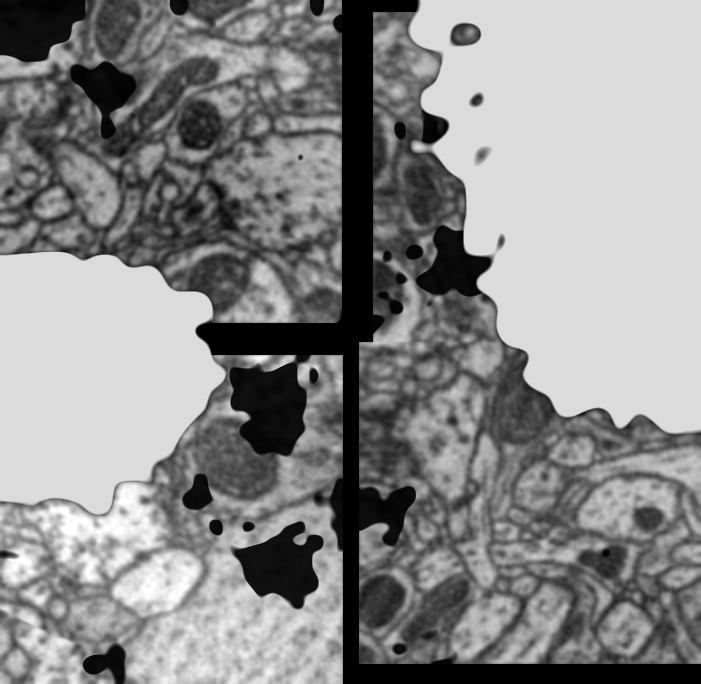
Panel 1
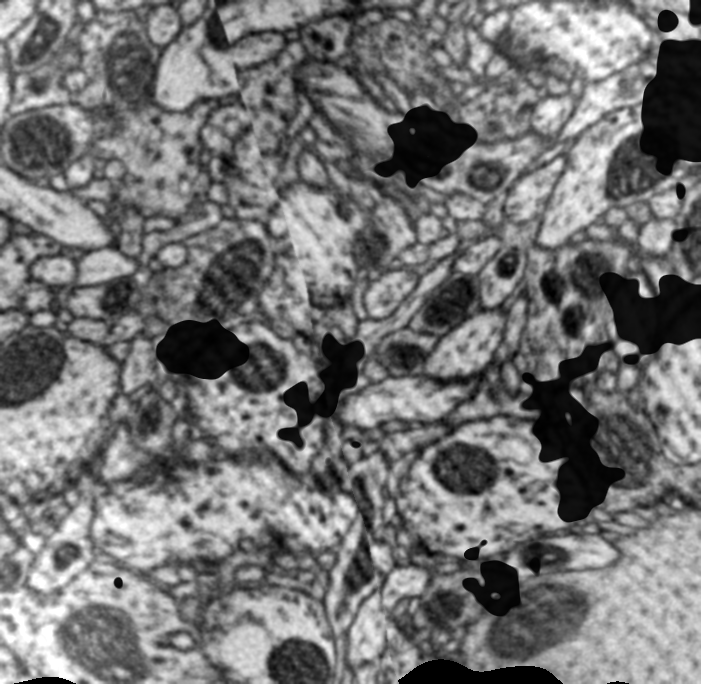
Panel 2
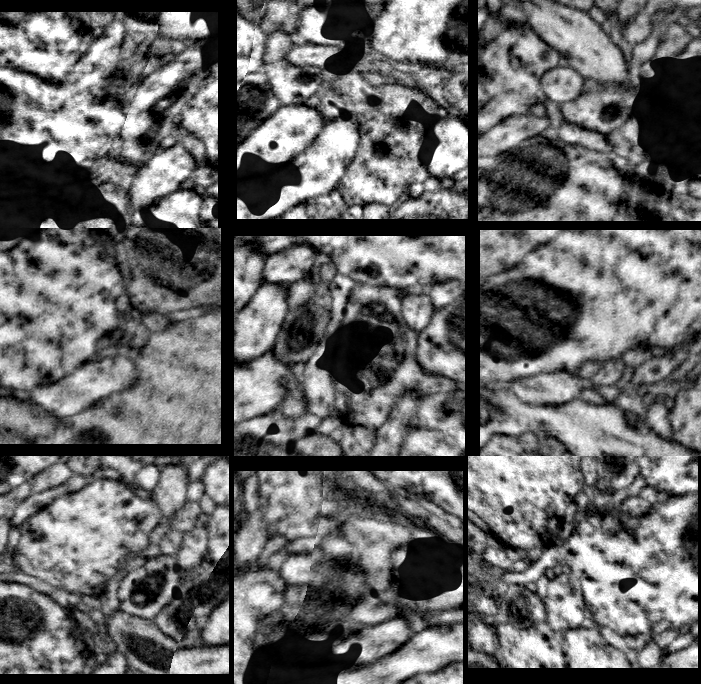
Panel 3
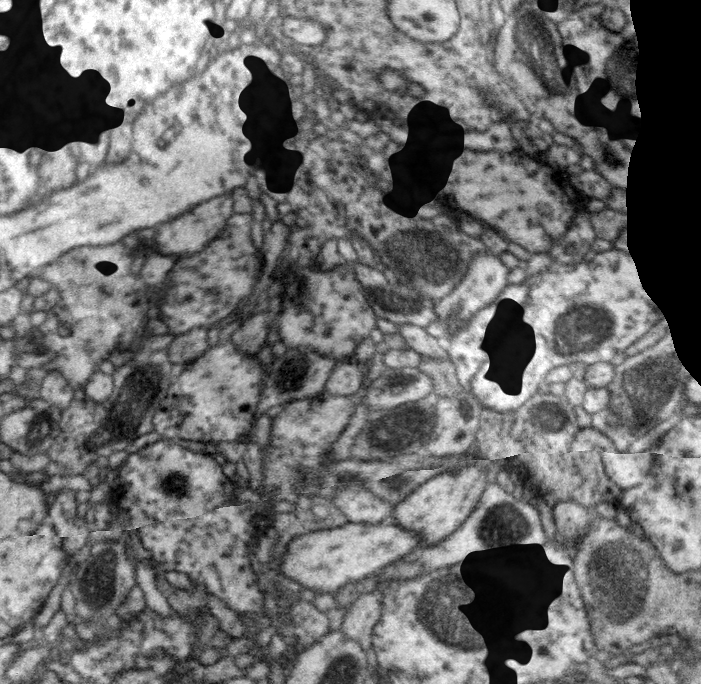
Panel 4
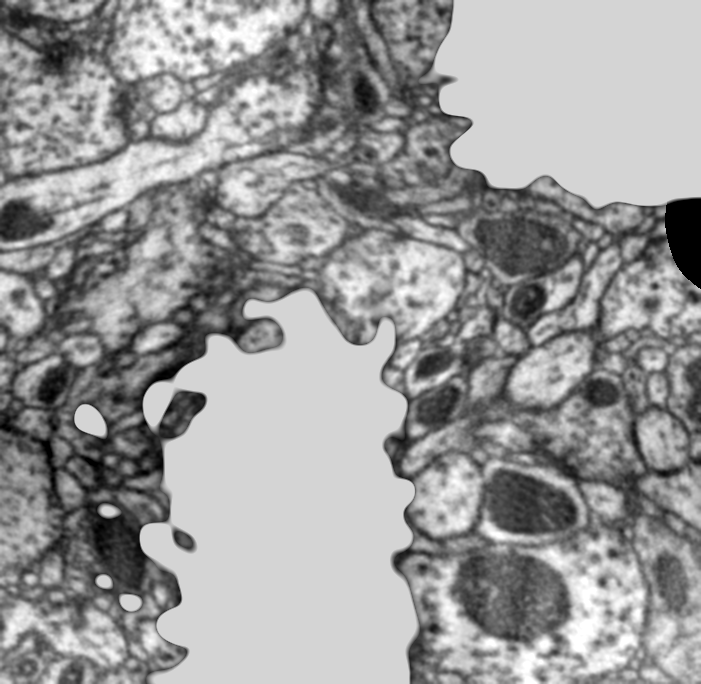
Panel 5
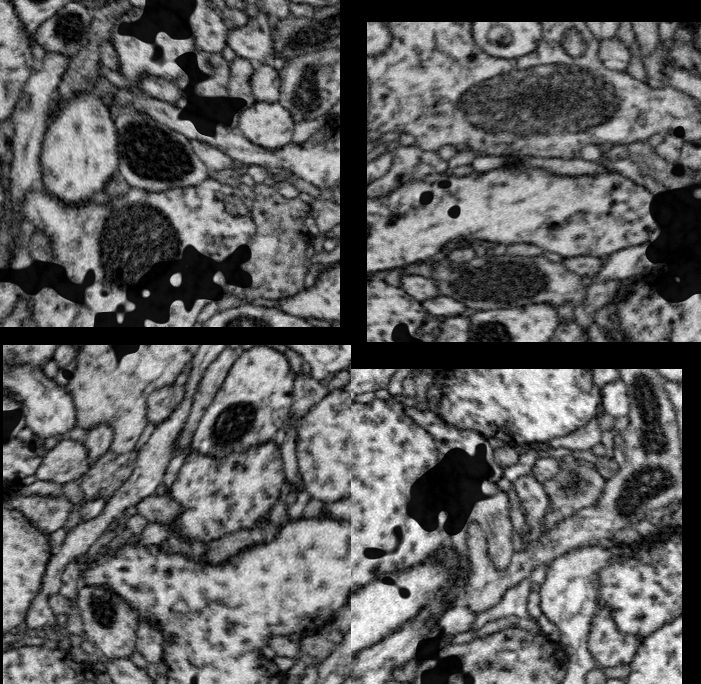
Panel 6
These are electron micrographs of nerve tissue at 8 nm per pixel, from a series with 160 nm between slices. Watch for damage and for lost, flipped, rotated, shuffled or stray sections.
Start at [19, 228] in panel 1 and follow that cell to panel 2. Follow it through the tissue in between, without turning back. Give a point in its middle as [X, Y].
[9, 323]

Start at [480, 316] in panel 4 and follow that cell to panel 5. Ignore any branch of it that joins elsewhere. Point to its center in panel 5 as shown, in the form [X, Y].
[583, 314]

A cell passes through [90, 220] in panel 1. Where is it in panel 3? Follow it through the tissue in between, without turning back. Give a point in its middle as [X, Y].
[587, 49]

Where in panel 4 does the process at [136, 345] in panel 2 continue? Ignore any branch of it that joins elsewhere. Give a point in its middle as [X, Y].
[71, 529]

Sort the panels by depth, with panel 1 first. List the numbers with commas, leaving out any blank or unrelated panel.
1, 3, 2, 4, 5, 6

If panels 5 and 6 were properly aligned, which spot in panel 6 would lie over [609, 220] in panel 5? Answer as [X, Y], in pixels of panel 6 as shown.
[597, 245]

